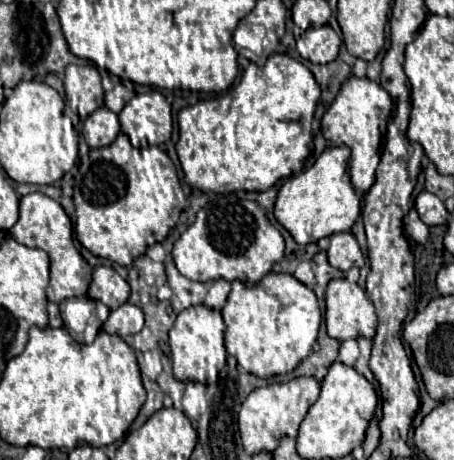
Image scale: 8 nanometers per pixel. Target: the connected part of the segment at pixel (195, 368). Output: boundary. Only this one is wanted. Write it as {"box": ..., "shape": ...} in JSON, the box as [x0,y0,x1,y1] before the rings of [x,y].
{"box":[170,306,226,384],"shape":[[[206,306],[186,308],[180,312],[172,330],[170,330],[170,354],[174,378],[180,382],[200,382],[216,384],[220,370],[226,366],[226,348],[224,348],[224,320],[220,312]]]}

